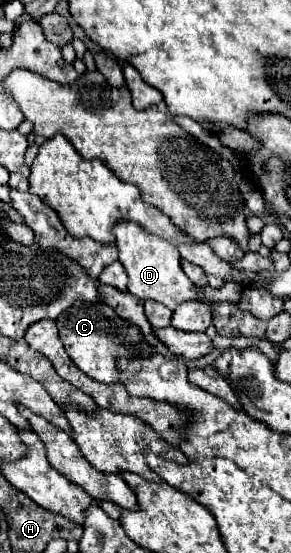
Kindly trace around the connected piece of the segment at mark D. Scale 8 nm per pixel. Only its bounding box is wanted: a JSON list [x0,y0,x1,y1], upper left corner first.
[114,221,198,309]

